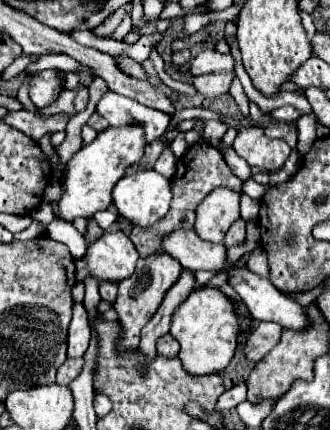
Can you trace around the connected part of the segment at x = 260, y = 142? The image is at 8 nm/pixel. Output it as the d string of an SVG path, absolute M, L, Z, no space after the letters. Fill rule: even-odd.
M259 126L241 128L233 148L249 162L249 166L257 166L259 170L279 170L291 154L287 142L267 138Z

